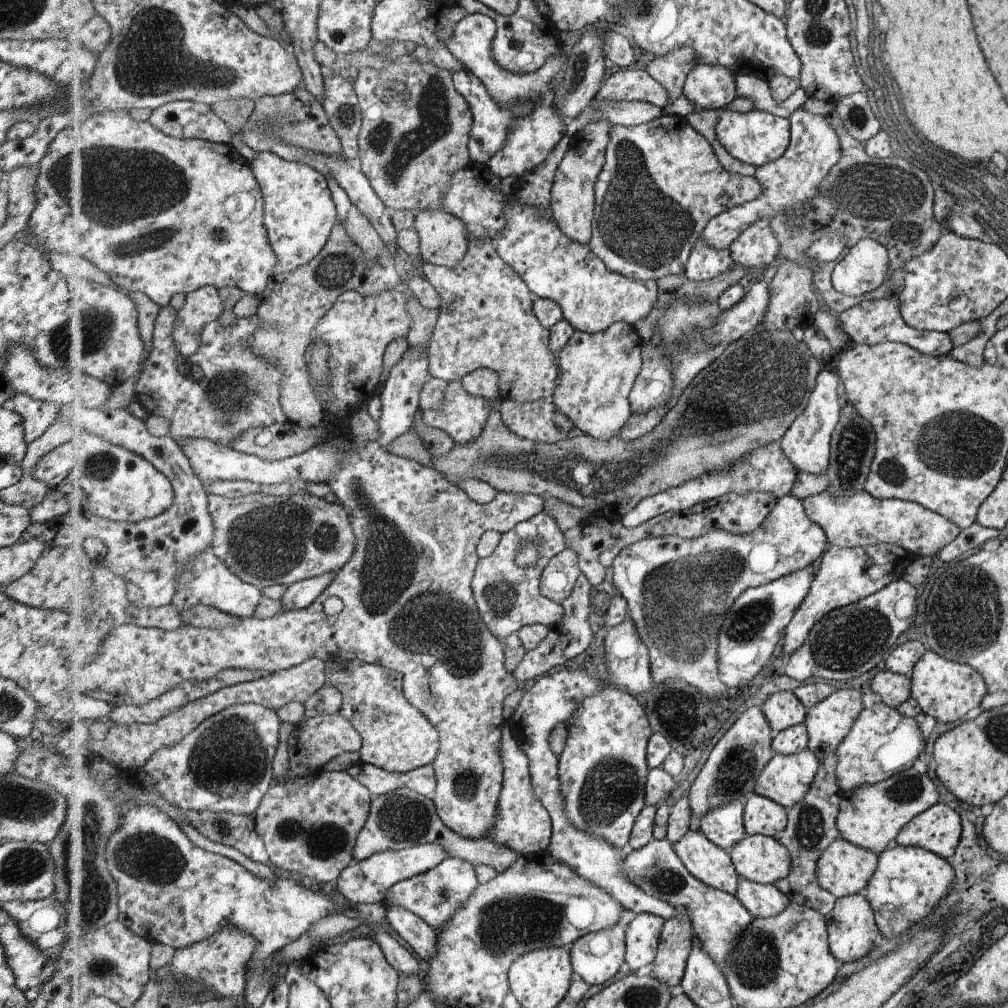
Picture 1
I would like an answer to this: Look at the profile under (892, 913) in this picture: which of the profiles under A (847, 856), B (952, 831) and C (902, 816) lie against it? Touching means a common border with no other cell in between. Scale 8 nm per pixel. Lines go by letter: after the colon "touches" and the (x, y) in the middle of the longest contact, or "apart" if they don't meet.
A: touches (873, 874)
B: touches (921, 848)
C: touches (886, 848)

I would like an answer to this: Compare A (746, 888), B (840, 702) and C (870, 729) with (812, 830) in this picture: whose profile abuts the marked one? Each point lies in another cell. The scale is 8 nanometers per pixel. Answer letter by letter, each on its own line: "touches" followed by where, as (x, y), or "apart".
A: touches (783, 892)
B: touches (828, 755)
C: touches (836, 774)

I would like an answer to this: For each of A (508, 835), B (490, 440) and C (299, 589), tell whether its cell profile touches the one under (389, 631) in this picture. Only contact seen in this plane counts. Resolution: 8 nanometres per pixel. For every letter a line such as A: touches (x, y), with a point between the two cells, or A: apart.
A: touches (499, 797)
B: touches (522, 493)
C: touches (315, 600)

